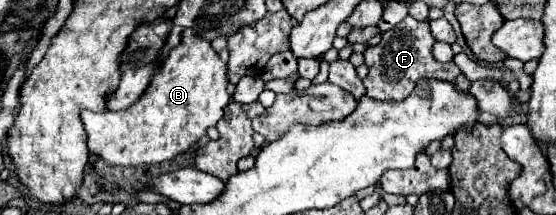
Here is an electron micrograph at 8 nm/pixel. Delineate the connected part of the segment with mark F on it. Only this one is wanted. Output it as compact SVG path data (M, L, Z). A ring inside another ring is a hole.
M406 16L396 28L384 32L382 40L364 52L368 76L362 80L362 84L366 86L366 94L372 100L380 100L380 102L402 102L414 90L416 82L422 78L446 80L446 82L452 82L456 90L458 88L468 90L470 80L462 76L456 64L440 64L434 60L432 56L434 42L436 40L430 34L428 22L418 22L412 16Z

